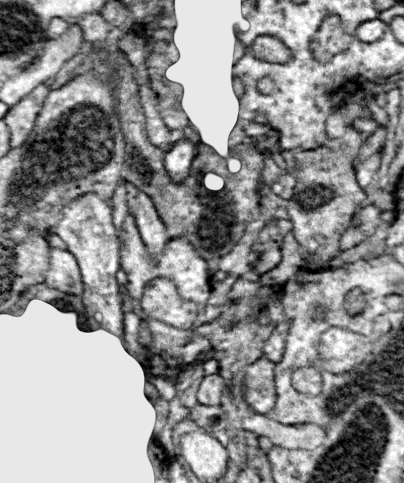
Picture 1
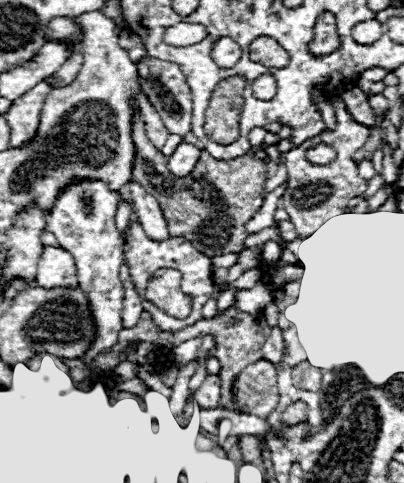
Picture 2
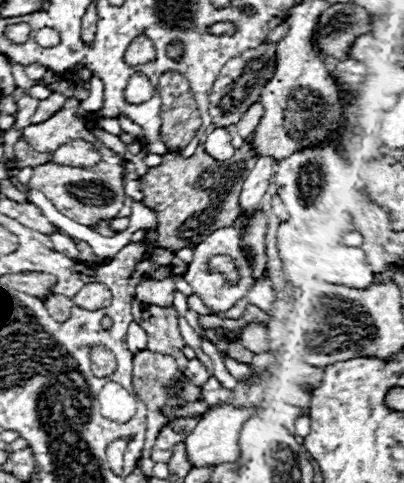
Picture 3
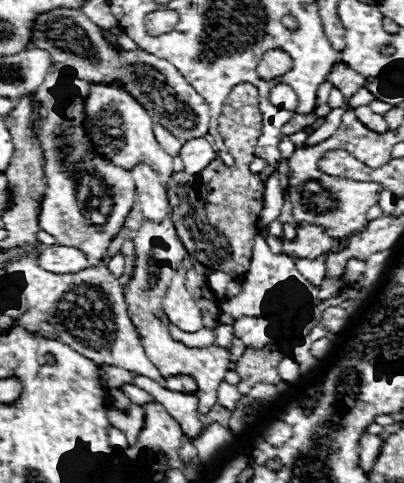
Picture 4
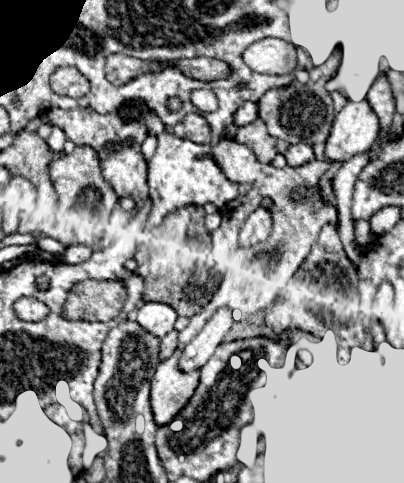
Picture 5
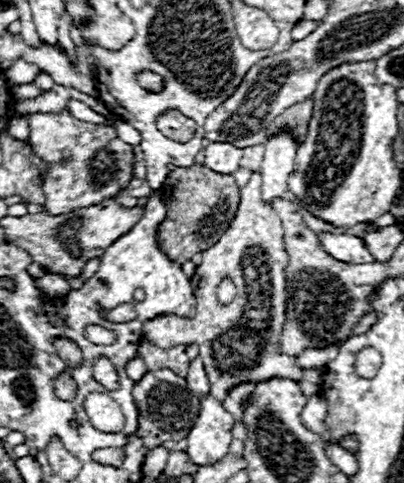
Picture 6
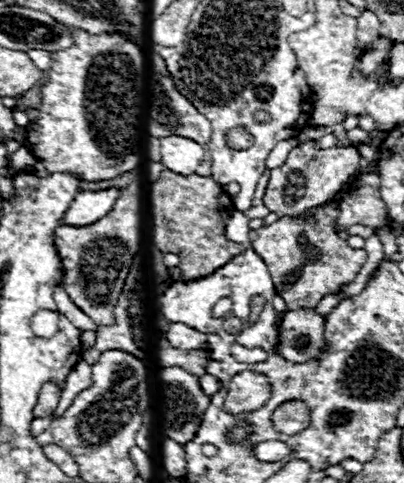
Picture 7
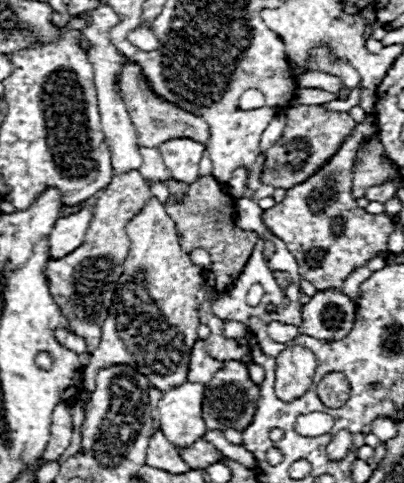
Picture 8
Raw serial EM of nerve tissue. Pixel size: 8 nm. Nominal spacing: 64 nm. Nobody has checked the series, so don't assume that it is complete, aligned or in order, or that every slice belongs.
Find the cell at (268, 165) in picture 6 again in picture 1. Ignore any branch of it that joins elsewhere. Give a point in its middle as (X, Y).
(155, 236)

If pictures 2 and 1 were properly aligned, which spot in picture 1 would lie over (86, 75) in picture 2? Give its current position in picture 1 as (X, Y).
(84, 77)

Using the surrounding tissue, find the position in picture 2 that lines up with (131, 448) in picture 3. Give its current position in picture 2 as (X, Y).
(279, 460)

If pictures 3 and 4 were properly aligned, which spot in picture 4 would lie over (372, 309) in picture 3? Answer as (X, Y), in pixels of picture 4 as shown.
(49, 298)

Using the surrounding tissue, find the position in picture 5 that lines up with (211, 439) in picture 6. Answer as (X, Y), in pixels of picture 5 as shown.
(353, 133)

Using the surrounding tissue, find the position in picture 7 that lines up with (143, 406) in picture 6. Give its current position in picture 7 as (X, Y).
(198, 414)

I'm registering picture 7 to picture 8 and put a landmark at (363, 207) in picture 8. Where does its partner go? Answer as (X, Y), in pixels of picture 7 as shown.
(345, 242)

